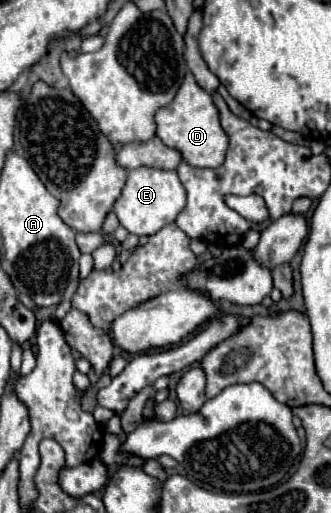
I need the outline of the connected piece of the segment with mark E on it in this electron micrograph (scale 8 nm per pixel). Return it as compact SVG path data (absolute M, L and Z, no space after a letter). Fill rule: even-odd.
M134 168L128 172L126 186L120 198L114 204L114 212L120 224L136 236L150 236L160 228L172 224L180 210L186 206L186 190L182 188L176 170L160 170L160 168Z

